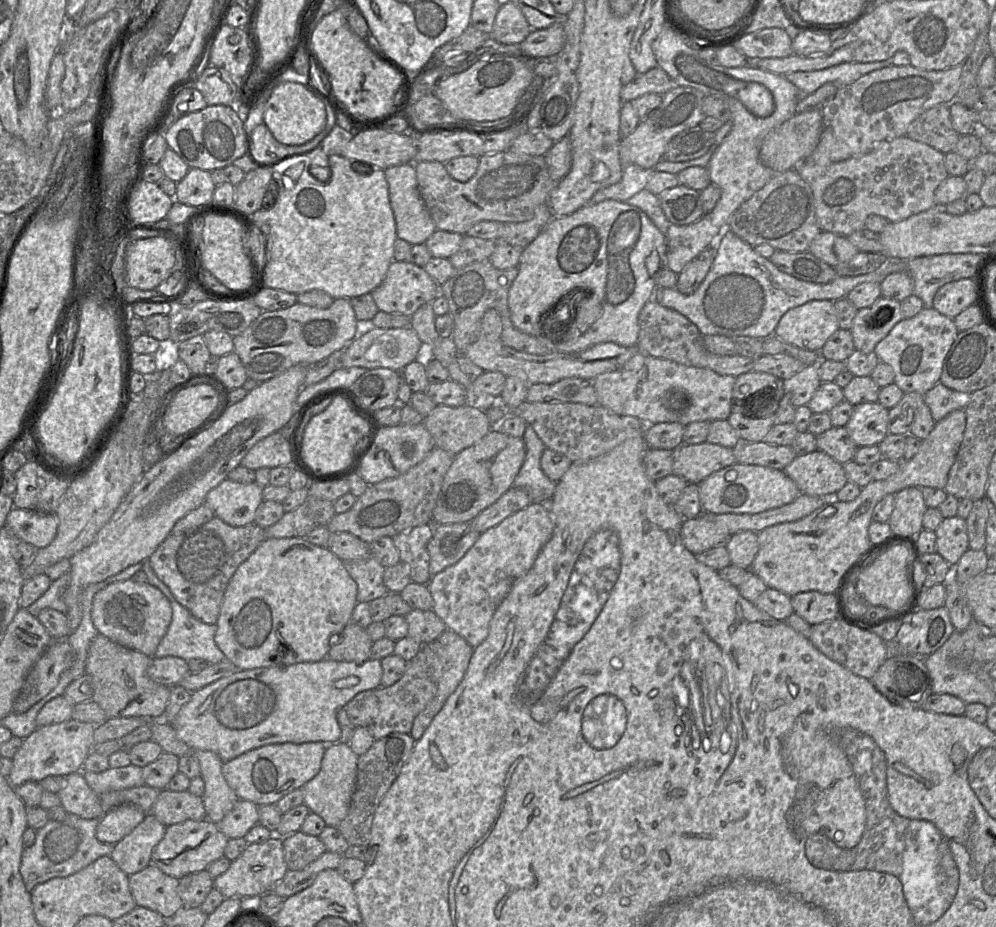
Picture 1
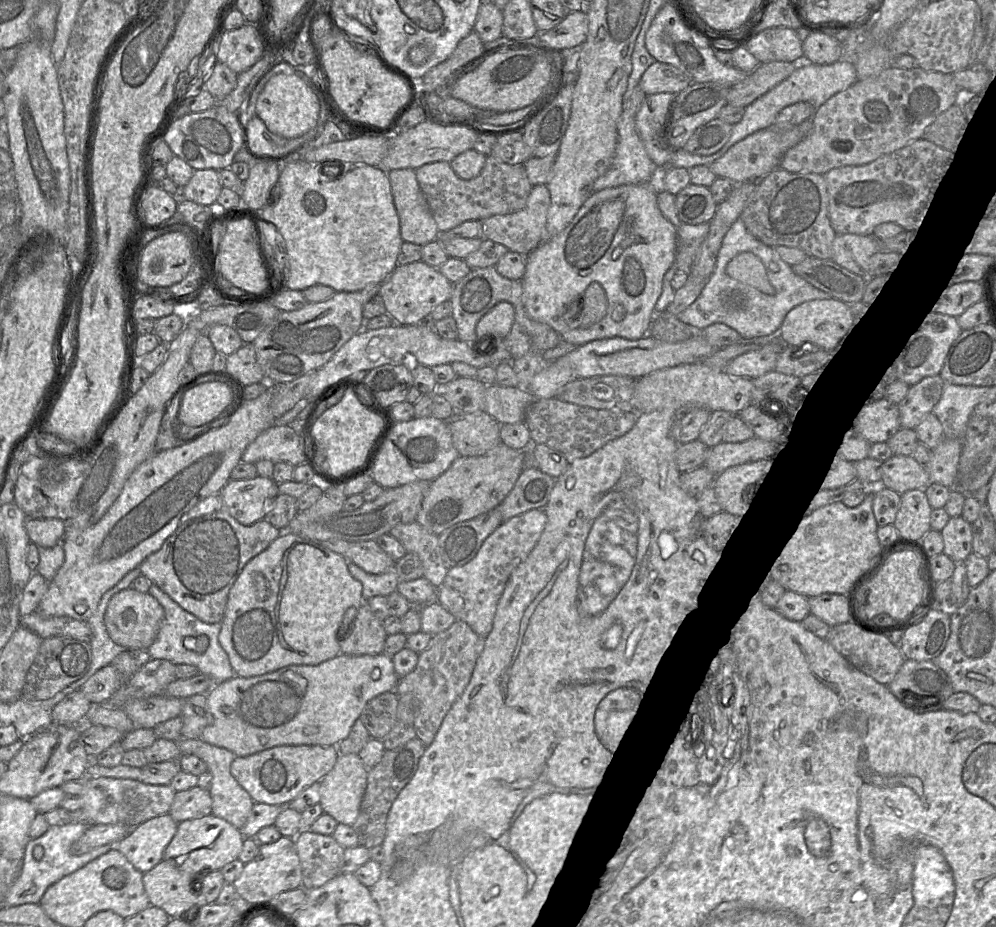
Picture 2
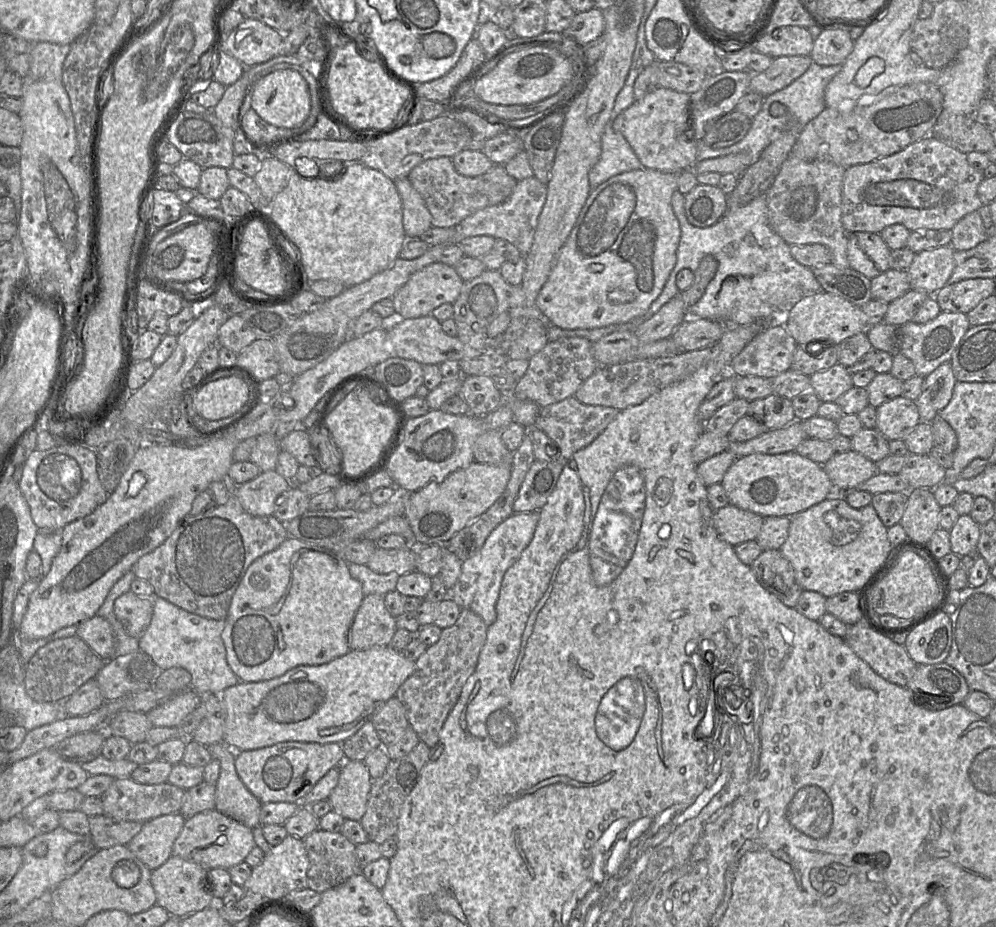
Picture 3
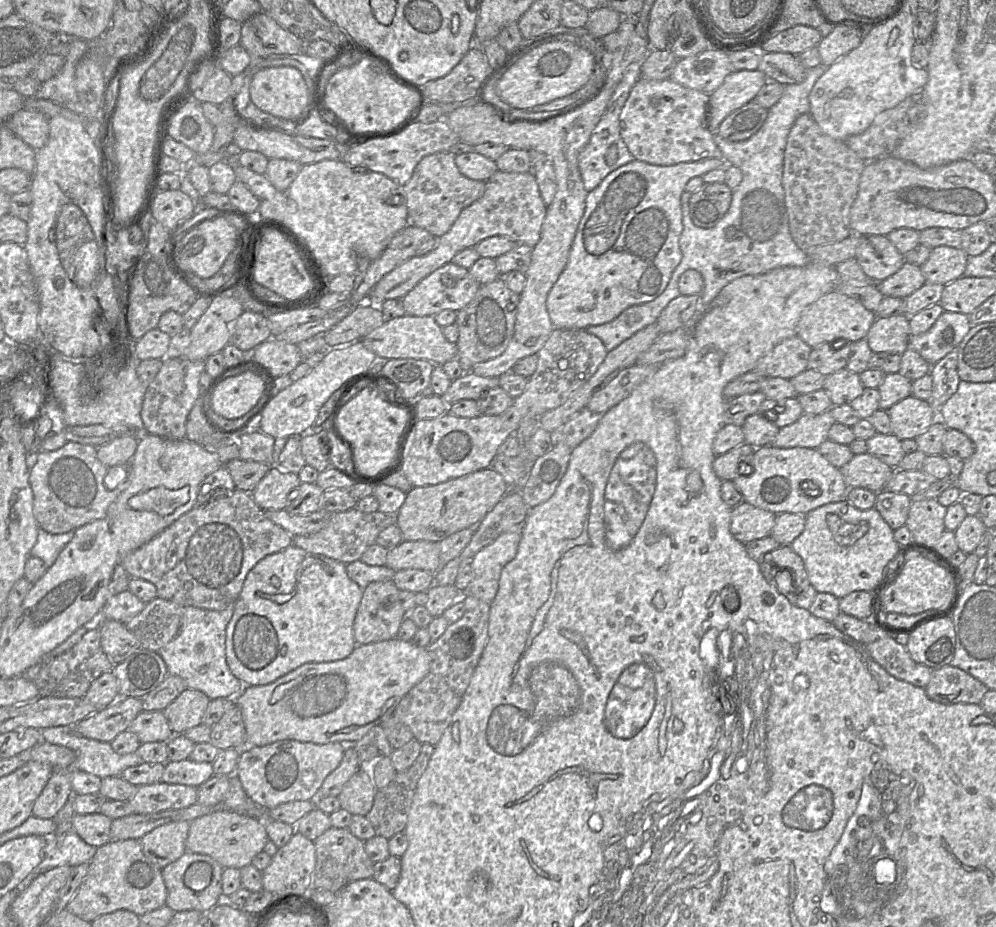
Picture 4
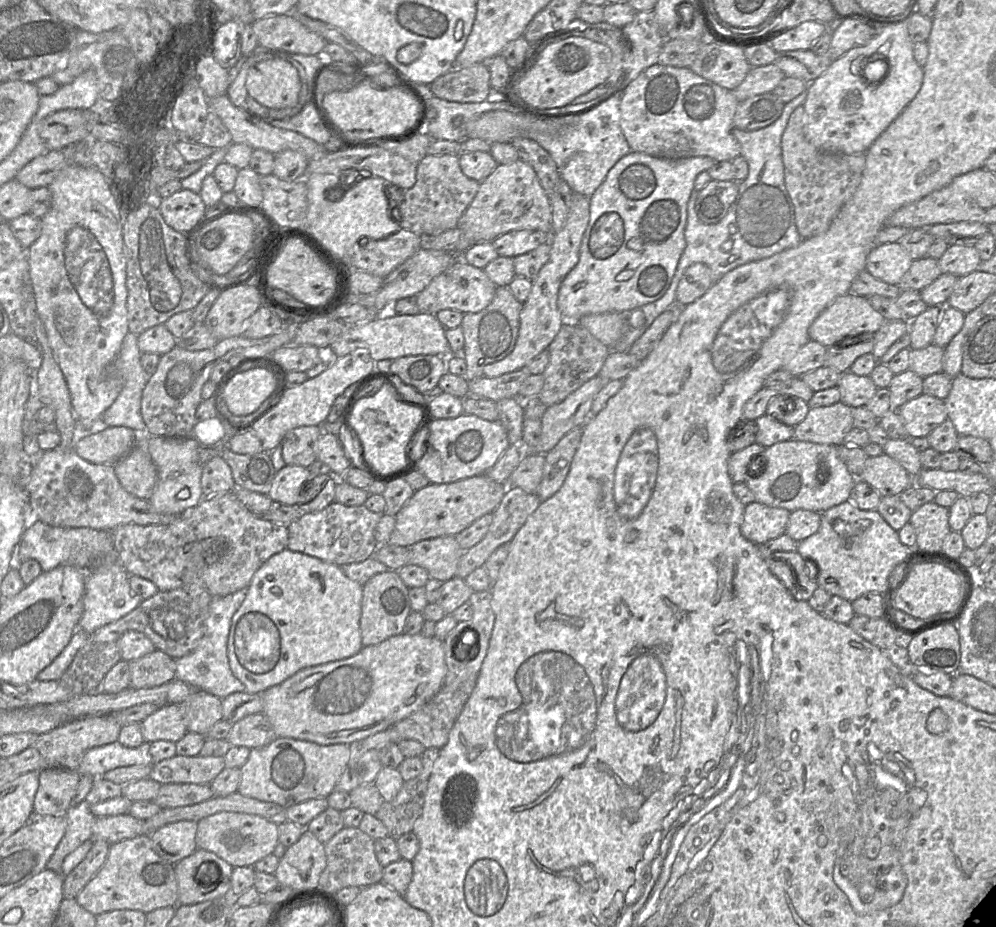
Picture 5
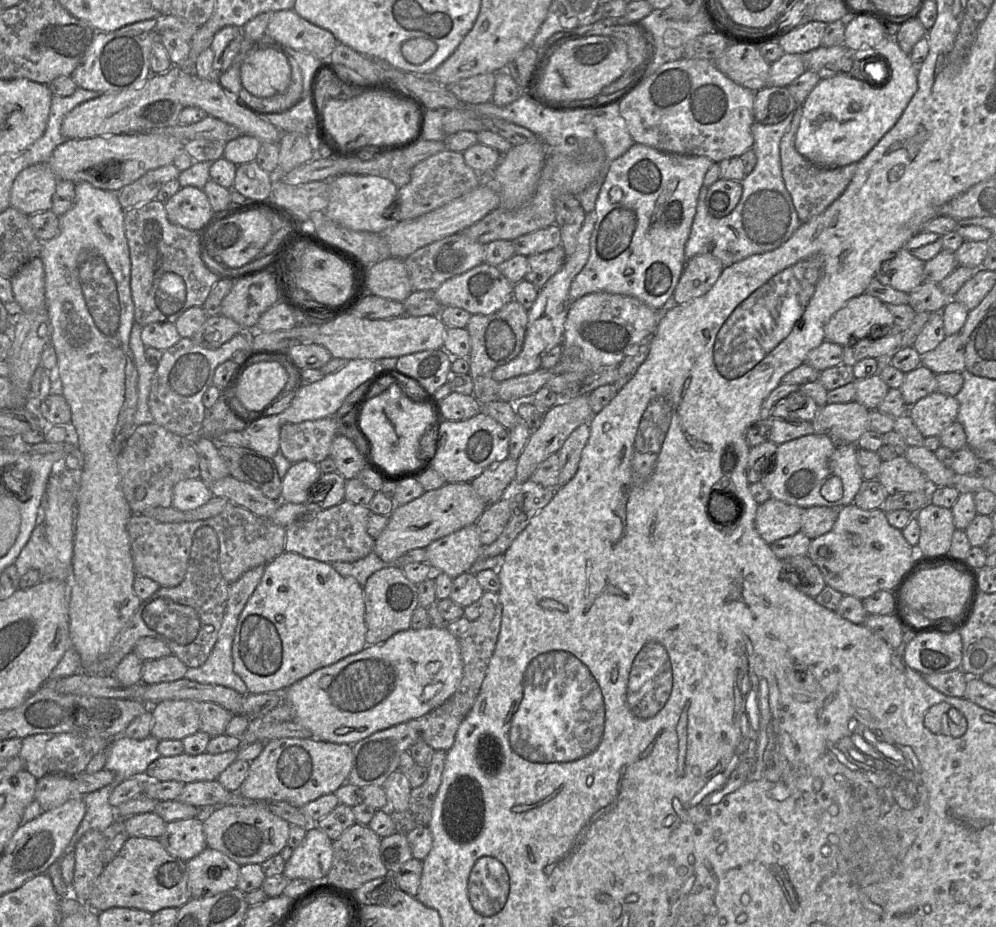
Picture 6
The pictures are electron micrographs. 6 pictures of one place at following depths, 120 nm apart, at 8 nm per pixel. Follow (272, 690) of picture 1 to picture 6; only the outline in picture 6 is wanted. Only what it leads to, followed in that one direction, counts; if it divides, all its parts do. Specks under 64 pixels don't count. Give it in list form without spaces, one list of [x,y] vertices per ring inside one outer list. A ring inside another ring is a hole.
[[[428,626],[422,629],[409,628],[407,630],[397,632],[383,643],[366,645],[360,652],[356,654],[349,655],[334,664],[317,669],[313,673],[289,686],[283,692],[283,695],[284,702],[287,702],[293,709],[293,721],[310,730],[313,735],[312,739],[318,739],[324,742],[331,742],[336,744],[353,745],[377,731],[384,730],[408,720],[418,718],[437,708],[455,693],[461,681],[462,675],[463,661],[460,653],[458,639],[453,636],[445,626]]]

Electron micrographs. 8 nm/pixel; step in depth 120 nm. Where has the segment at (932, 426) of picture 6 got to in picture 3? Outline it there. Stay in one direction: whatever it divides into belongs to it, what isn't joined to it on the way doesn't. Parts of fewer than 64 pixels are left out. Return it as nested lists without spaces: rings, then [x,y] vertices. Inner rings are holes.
[[[899,396],[876,408],[876,429],[888,440],[903,440],[919,423],[916,403]]]

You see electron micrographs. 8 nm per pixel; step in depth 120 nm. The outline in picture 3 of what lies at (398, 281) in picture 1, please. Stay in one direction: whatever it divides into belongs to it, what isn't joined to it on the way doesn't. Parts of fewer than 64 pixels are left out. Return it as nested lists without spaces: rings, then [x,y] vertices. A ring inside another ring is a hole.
[[[434,262],[418,270],[392,297],[397,314],[403,319],[427,316],[445,303],[453,304],[458,298],[464,281],[456,270],[441,262]]]

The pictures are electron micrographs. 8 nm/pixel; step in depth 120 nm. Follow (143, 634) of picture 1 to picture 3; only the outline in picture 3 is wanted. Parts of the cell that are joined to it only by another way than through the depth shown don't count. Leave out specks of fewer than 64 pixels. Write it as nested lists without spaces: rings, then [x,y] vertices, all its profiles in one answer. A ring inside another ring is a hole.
[[[128,591],[115,600],[114,615],[130,636],[139,639],[152,620],[152,597],[141,597]]]

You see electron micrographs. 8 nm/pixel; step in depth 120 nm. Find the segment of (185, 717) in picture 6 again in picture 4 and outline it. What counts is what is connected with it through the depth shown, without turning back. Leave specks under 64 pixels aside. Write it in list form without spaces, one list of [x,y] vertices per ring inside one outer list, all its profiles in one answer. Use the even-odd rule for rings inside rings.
[[[143,711],[139,713],[128,730],[138,737],[140,743],[167,742],[174,735],[163,711]]]

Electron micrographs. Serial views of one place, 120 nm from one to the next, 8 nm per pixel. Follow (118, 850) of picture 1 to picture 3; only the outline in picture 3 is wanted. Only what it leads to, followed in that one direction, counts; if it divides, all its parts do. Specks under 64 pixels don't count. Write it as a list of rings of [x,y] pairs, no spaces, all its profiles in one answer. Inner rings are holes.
[[[181,813],[159,816],[145,822],[127,847],[151,871],[164,864],[172,856],[172,848],[186,818]]]

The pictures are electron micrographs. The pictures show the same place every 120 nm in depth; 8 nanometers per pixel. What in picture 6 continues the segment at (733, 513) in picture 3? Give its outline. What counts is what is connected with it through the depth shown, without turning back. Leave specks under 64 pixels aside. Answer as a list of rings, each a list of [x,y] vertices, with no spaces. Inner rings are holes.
[[[769,498],[759,504],[755,528],[769,545],[801,530],[803,509],[799,506]]]

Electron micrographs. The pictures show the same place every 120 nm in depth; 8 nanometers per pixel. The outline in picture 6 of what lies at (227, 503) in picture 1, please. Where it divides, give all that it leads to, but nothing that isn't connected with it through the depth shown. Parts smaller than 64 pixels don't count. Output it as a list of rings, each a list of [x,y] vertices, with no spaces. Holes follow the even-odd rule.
[[[303,460],[292,463],[285,477],[282,479],[280,502],[305,504],[308,490],[322,476],[318,464]]]

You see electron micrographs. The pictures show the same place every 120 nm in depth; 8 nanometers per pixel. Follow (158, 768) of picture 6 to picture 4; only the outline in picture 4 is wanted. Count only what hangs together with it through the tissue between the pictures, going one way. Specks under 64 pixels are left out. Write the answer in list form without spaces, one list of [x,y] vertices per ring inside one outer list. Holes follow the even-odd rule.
[[[190,758],[165,763],[162,782],[198,787],[214,775],[211,762],[196,762]]]

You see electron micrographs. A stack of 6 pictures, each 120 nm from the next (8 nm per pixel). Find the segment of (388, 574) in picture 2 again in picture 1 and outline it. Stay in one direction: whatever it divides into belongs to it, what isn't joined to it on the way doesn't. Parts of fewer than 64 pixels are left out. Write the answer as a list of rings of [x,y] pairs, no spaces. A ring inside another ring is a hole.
[[[375,557],[343,561],[346,570],[357,584],[357,601],[370,602],[383,597],[387,588],[383,582],[385,567]]]

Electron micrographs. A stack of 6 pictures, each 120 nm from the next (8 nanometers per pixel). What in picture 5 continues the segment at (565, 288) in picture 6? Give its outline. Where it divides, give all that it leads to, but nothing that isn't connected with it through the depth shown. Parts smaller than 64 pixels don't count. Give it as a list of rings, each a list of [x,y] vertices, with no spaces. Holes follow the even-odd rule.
[[[573,192],[570,210],[565,226],[558,233],[550,233],[550,258],[532,282],[527,300],[520,313],[520,327],[512,352],[504,359],[489,364],[483,369],[483,376],[494,378],[524,368],[534,357],[548,348],[562,325],[564,317],[558,309],[557,299],[560,285],[567,274],[577,265],[583,235],[590,219],[589,197]]]

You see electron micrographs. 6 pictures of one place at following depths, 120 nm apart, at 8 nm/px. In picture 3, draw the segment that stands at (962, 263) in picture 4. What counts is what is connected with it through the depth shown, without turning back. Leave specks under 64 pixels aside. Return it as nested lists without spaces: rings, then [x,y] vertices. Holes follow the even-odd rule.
[[[948,245],[915,253],[907,269],[912,289],[935,295],[946,285],[954,270],[954,252]]]

